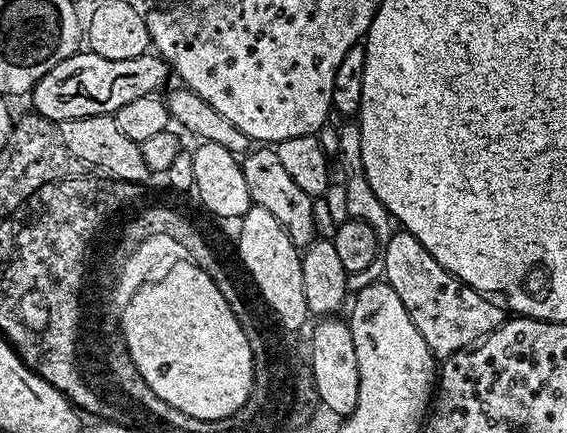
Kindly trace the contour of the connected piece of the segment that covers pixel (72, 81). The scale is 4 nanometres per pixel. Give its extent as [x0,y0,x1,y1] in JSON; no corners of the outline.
[31,51,171,123]

